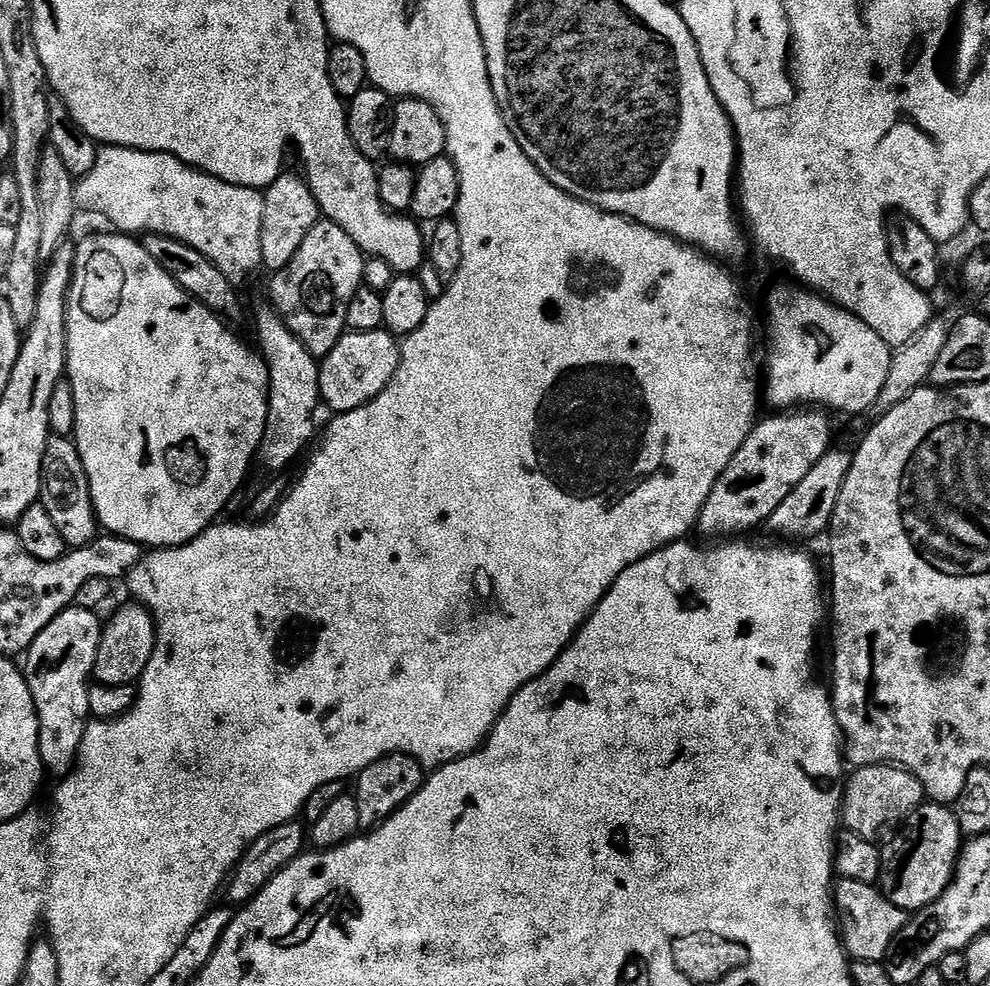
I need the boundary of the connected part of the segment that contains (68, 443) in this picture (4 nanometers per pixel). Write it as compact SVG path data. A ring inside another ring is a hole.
M49 435L46 454L42 458L42 478L40 479L39 504L50 514L58 534L62 534L69 549L84 548L93 544L98 535L96 507L90 494L90 482L86 466L75 443L66 436Z

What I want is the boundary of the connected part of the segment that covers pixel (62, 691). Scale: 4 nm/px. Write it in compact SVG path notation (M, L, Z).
M67 608L62 614L58 614L58 618L54 618L54 622L50 622L50 626L46 626L46 630L42 630L42 634L38 634L38 638L34 638L23 657L25 660L24 664L22 663L22 671L36 703L40 723L40 763L46 769L47 775L49 772L50 775L56 776L55 778L63 778L72 771L76 755L80 753L82 738L90 723L88 690L98 664L102 635L102 620L96 616L99 615L90 608Z

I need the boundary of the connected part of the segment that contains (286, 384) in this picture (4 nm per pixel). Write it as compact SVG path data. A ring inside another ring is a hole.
M265 306L256 316L256 340L258 351L268 367L268 421L260 443L258 464L268 472L280 472L283 468L290 467L300 455L303 457L309 451L308 443L316 432L316 407L321 407L322 404L320 365L317 357L312 356L310 350L302 346L302 342L298 342L296 335L285 326L284 319L271 307Z

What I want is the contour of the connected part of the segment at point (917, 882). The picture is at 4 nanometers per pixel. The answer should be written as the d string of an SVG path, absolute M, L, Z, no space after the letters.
M925 802L914 814L915 820L916 833L912 836L912 849L905 854L904 861L897 868L887 869L887 879L882 884L887 900L894 902L894 906L906 914L921 912L949 888L956 874L956 864L960 861L960 849L966 840L951 807Z

